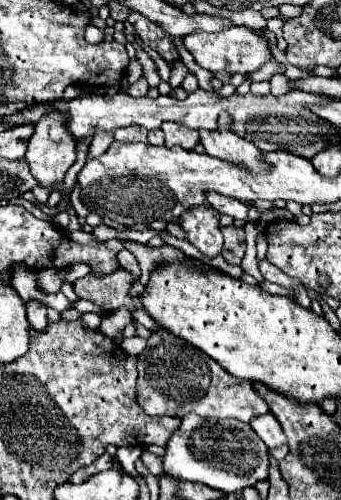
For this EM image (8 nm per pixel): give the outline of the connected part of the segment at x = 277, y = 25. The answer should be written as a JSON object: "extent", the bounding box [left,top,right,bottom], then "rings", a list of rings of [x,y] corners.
{"extent":[267,17,288,46],"rings":[[[282,17],[272,18],[267,21],[267,28],[275,33],[277,38],[277,46],[288,46],[286,40],[283,39],[283,27],[284,21]]]}

